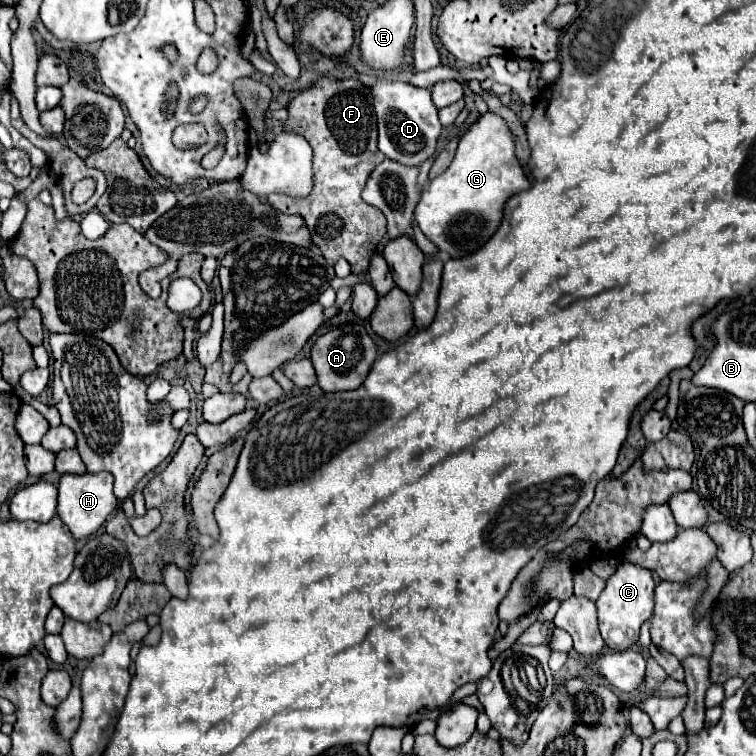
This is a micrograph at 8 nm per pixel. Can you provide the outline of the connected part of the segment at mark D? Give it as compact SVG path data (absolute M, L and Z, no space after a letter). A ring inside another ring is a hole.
M379 79L371 89L379 121L379 143L377 143L379 151L385 157L407 167L419 167L425 159L433 157L443 125L439 123L437 107L431 101L431 91L417 89L403 81L387 81L387 79Z

